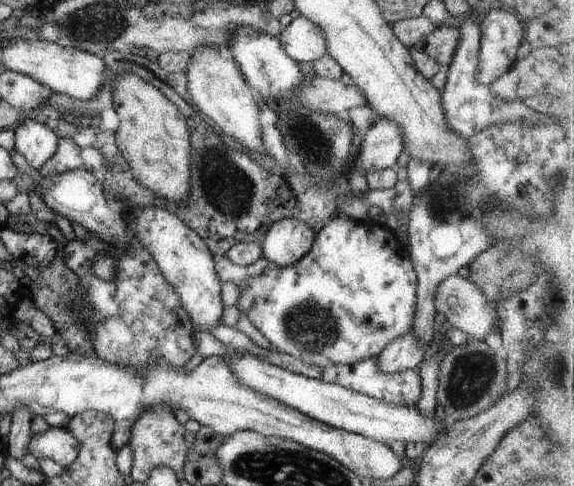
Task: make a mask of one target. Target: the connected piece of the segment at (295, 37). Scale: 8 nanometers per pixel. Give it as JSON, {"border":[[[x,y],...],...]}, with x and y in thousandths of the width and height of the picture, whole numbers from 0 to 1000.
{"border":[[[528,33],[510,39],[484,78],[498,111],[517,130],[547,128],[570,105],[559,60]]]}

